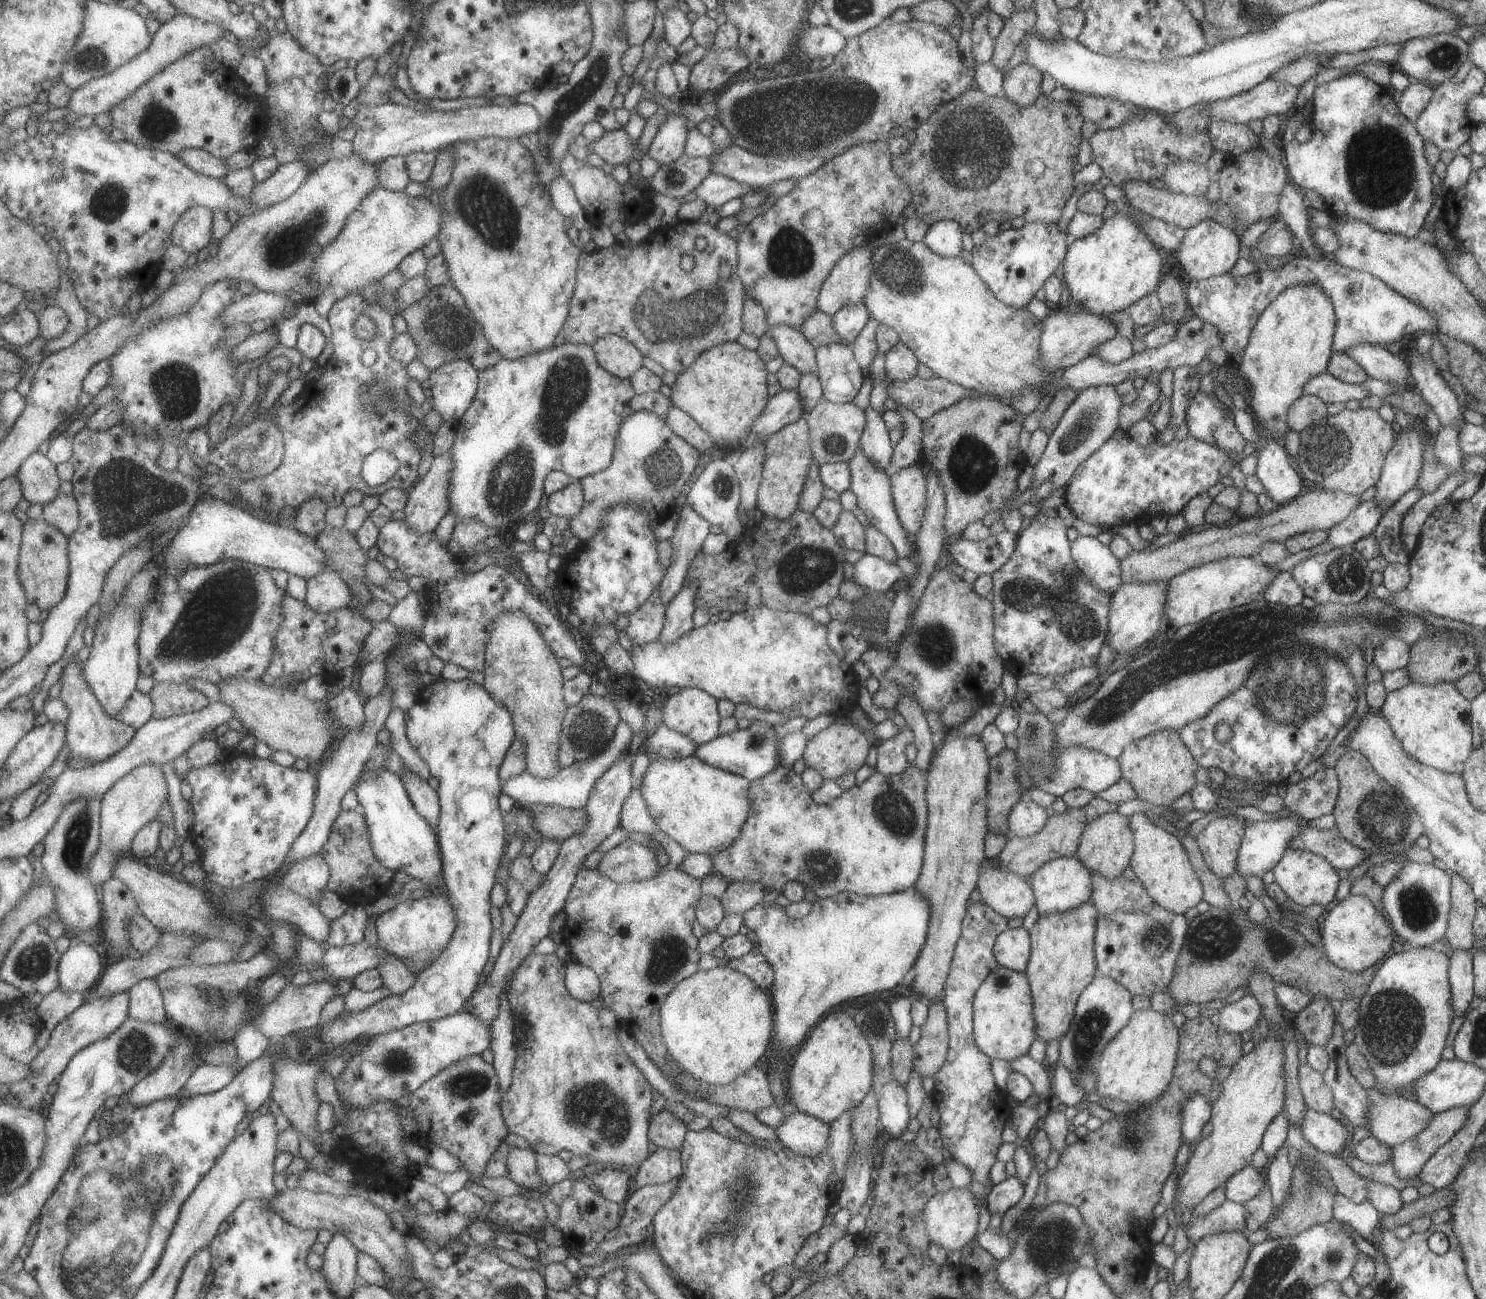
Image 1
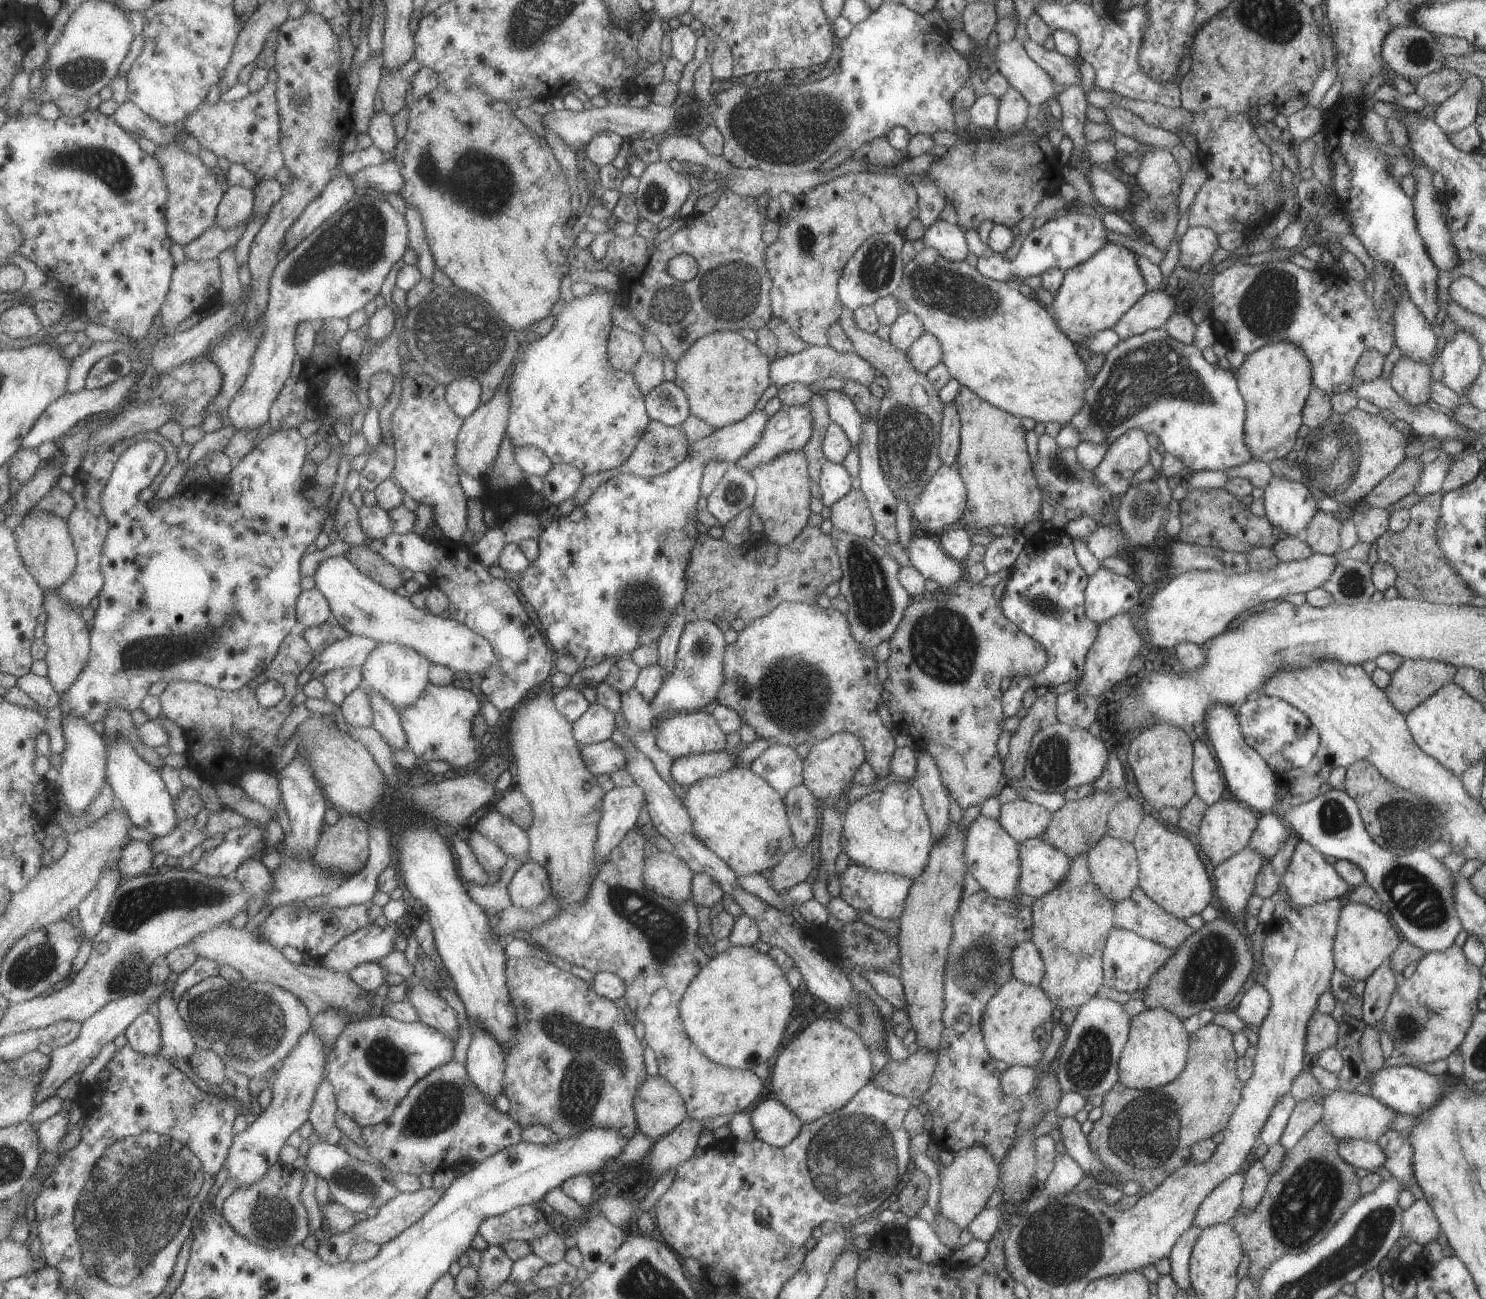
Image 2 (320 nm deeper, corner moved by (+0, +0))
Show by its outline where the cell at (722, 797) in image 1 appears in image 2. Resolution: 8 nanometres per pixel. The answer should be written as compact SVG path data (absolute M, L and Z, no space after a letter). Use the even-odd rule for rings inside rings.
M733 766L719 776L695 781L682 803L696 838L727 863L737 877L770 870L794 847L784 797L748 766Z

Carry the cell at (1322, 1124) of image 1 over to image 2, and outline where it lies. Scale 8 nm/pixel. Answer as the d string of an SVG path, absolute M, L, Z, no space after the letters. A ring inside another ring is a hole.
M1344 1140L1339 1141L1337 1146L1337 1154L1353 1168L1373 1173L1373 1170L1384 1166L1386 1158L1376 1141Z

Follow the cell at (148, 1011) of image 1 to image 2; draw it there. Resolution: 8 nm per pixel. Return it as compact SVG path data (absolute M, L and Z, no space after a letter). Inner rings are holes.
M145 1011L136 1018L125 1033L129 1044L137 1052L146 1055L163 1054L162 1024L151 1012Z

